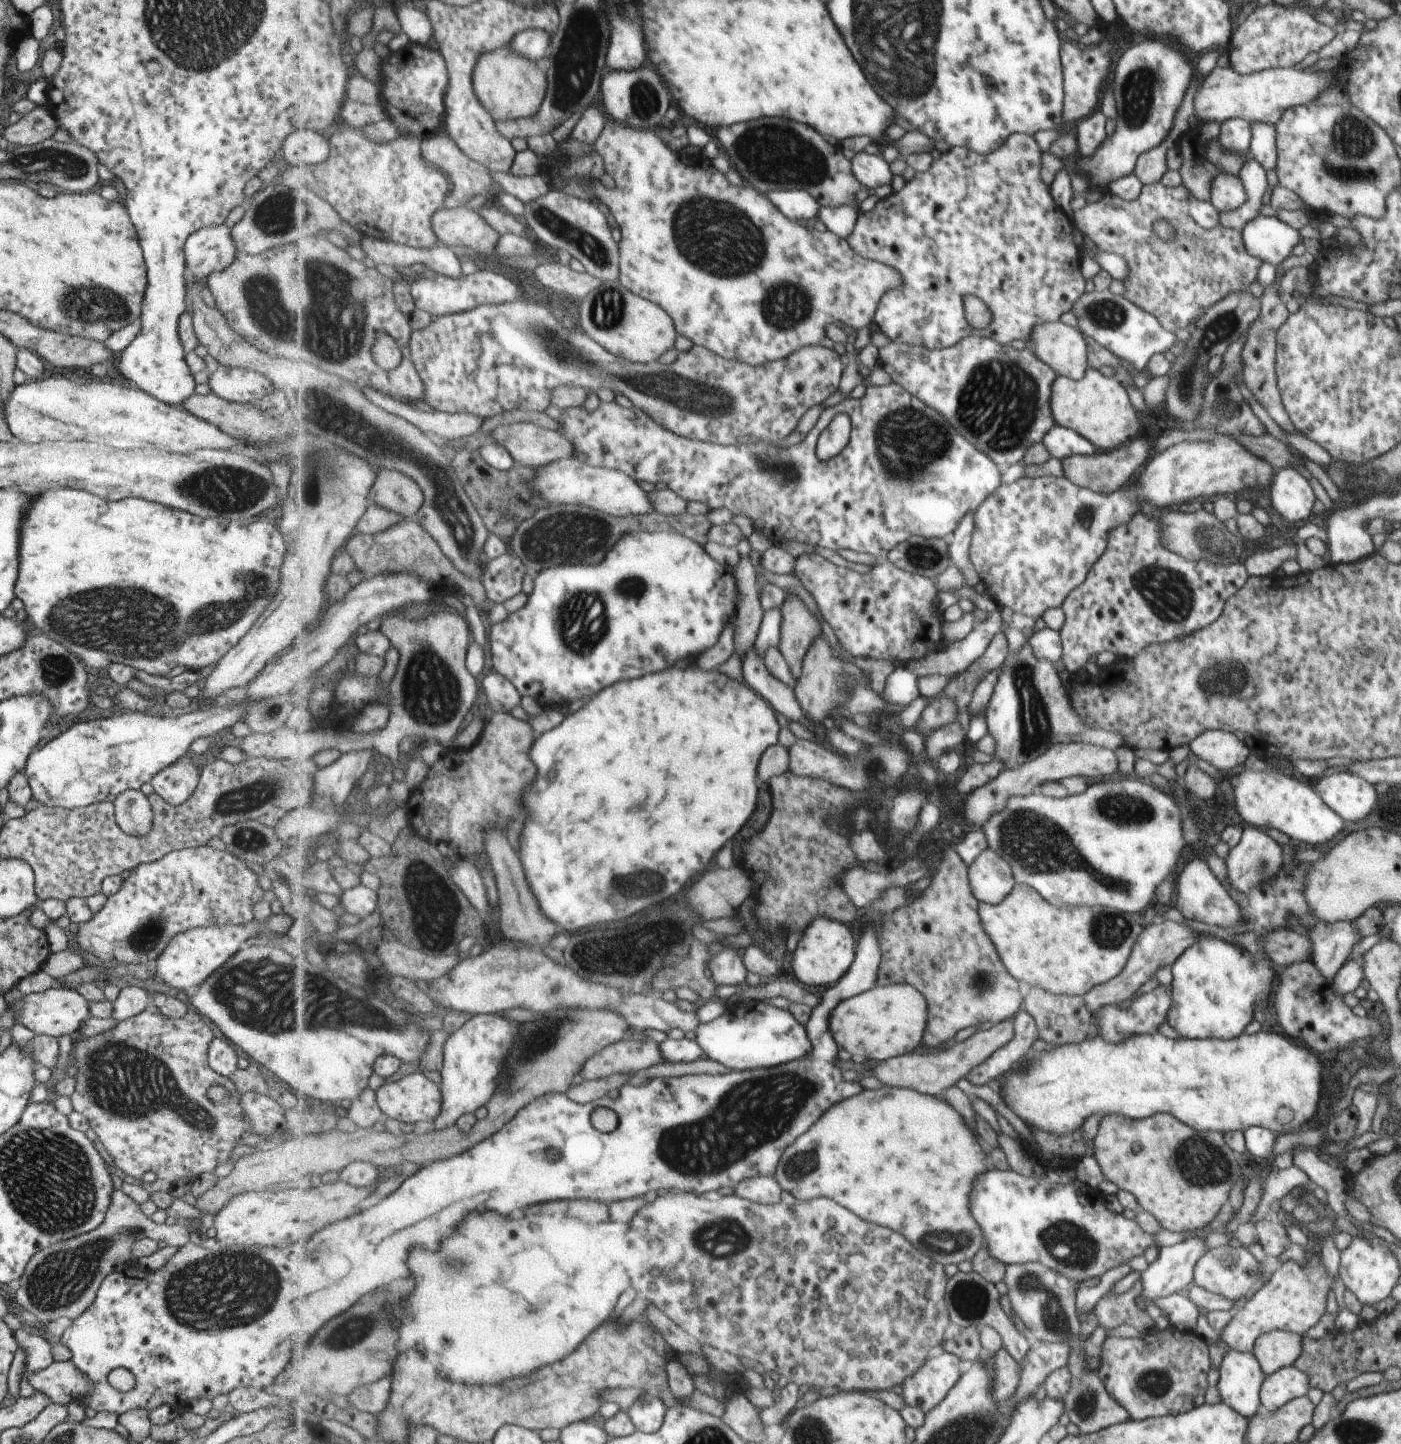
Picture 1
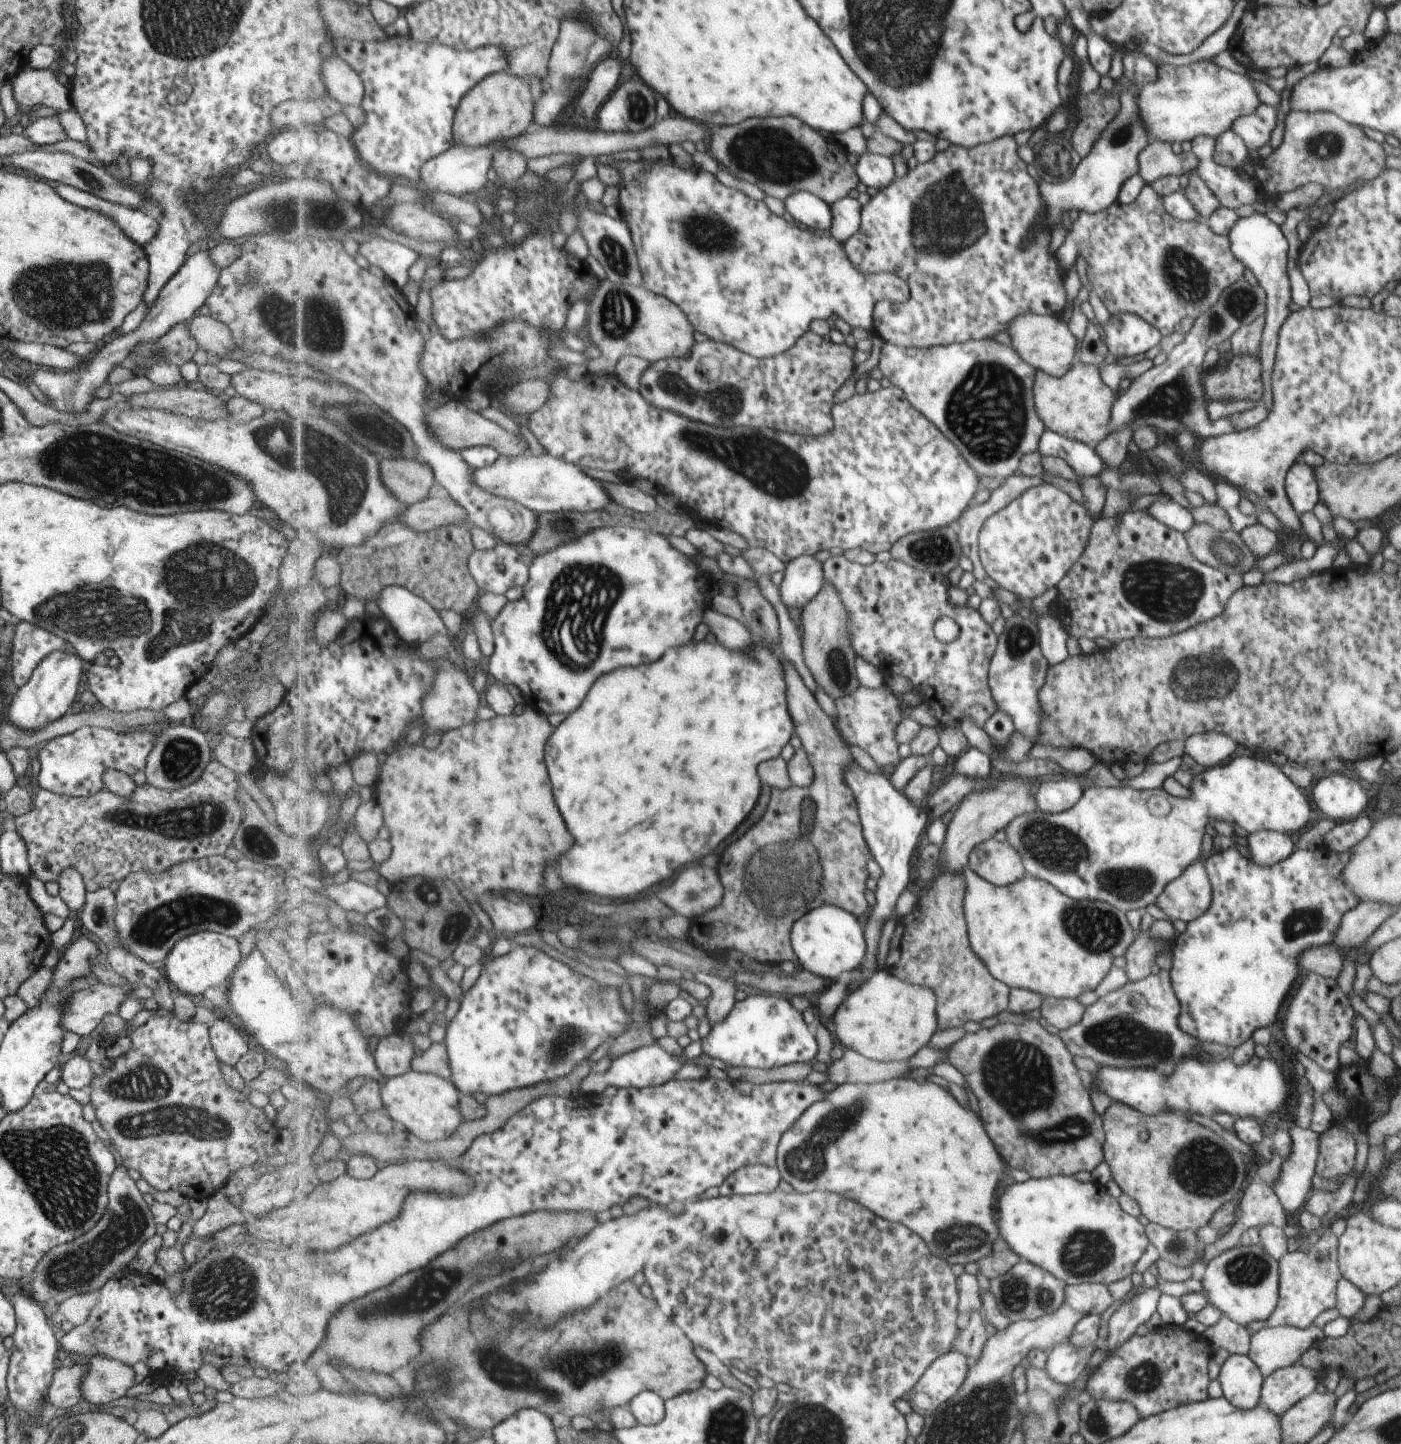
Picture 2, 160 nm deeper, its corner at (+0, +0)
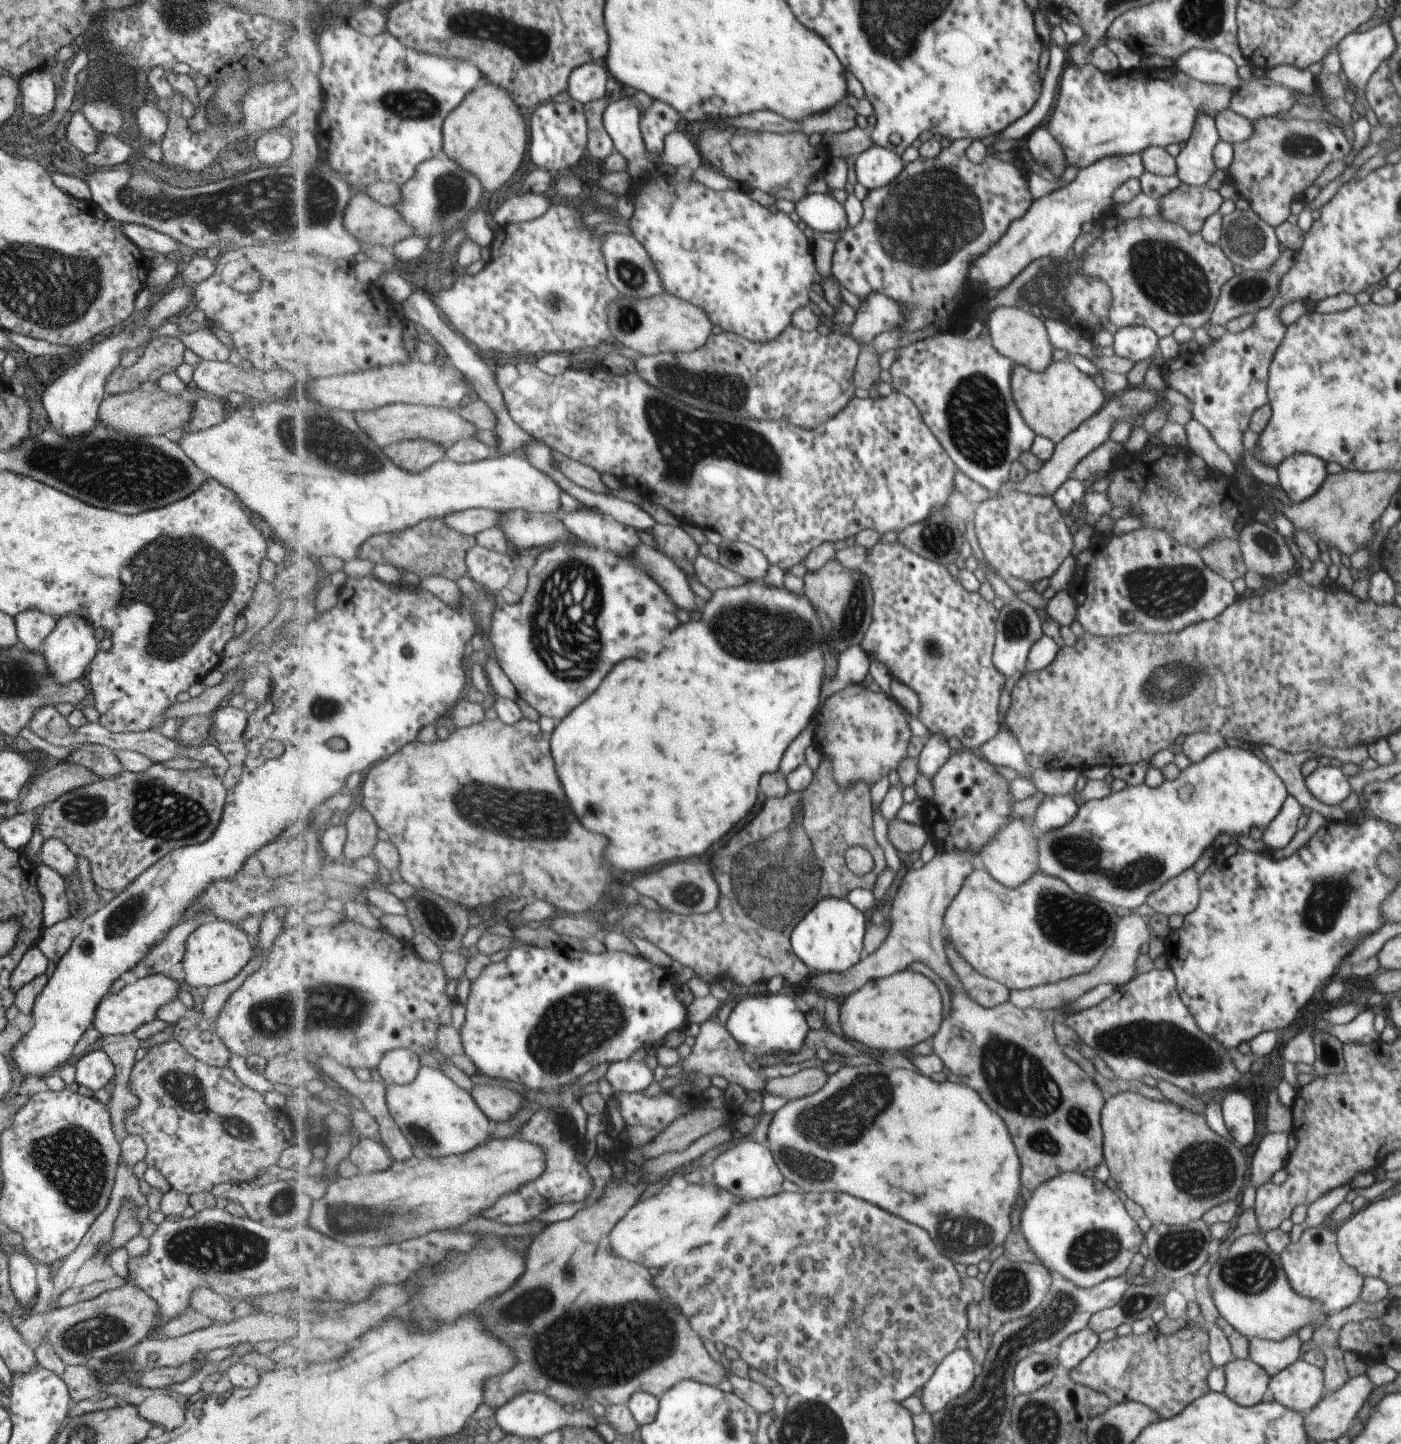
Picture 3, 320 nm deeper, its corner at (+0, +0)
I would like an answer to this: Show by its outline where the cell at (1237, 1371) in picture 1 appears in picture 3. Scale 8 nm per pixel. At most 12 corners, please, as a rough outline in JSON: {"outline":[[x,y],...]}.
{"outline":[[1248,1356],[1224,1368],[1223,1394],[1250,1407],[1267,1390],[1267,1373]]}

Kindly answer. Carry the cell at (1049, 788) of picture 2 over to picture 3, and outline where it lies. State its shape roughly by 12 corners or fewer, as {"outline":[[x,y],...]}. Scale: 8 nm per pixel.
{"outline":[[1045,795],[1033,826],[1041,833],[1069,824],[1073,799]]}

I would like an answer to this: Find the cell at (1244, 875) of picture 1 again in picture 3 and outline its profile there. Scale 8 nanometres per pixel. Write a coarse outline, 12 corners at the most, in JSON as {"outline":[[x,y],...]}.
{"outline":[[1287,795],[1277,816],[1262,832],[1268,850],[1279,850],[1297,830],[1305,810]]}

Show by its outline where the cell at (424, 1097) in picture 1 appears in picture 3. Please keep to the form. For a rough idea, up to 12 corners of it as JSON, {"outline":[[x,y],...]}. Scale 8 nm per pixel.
{"outline":[[439,1068],[387,1088],[395,1122],[429,1157],[464,1155],[497,1123]]}

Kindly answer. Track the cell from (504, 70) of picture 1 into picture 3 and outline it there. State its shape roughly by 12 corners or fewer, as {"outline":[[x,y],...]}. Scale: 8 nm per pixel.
{"outline":[[472,90],[443,152],[483,190],[521,168],[527,122],[508,90]]}

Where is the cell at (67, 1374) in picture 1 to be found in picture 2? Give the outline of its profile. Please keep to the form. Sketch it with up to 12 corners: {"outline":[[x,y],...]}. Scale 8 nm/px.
{"outline":[[91,1358],[81,1401],[99,1406],[123,1396],[133,1370],[117,1359]]}

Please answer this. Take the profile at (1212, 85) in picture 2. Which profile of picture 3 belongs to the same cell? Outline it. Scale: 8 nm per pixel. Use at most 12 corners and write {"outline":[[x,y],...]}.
{"outline":[[1064,64],[1062,168],[1184,144],[1231,89],[1173,68]]}

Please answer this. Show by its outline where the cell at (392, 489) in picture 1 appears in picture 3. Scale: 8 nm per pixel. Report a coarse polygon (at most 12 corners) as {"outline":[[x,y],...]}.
{"outline":[[433,439],[400,440],[383,450],[395,465],[419,472],[447,457]]}

